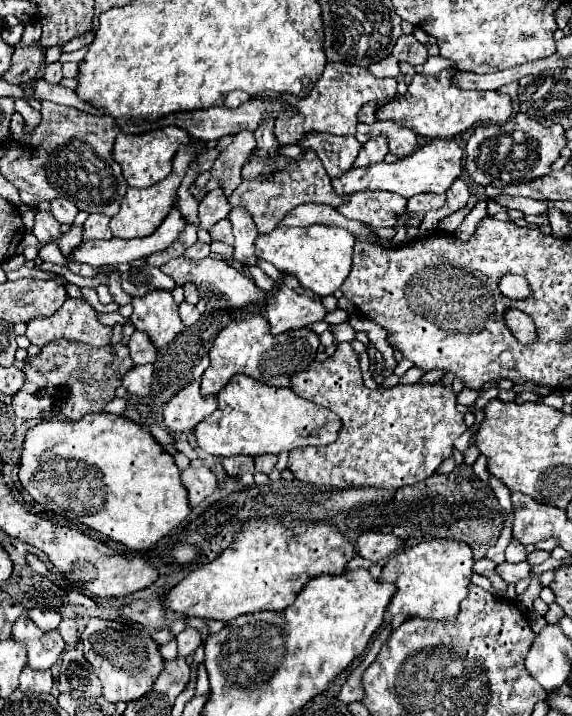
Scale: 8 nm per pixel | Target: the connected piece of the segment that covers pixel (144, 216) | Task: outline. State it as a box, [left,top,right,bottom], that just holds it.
[111,145,195,239]

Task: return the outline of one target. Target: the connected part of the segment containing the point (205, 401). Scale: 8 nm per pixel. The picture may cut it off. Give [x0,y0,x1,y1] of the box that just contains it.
[163,381,217,435]

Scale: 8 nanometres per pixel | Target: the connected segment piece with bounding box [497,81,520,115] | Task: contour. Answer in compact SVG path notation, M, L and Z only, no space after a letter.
M515 81L513 83L505 85L497 90L499 93L504 93L511 98L514 115L516 115L520 111L520 108L519 108L520 103L519 103L519 99L517 96L518 86L519 86L518 81Z

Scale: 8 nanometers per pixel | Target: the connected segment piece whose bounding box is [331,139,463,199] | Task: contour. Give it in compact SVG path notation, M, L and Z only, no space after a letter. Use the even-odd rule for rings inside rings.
M435 139L423 145L421 149L417 149L415 153L399 159L393 165L375 163L369 167L351 169L345 173L345 177L331 179L331 185L339 195L351 195L363 189L391 191L391 193L399 193L405 199L419 193L445 193L447 187L453 183L453 179L461 175L461 157L463 157L463 151L453 139Z

